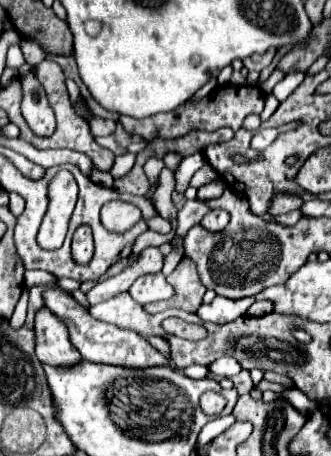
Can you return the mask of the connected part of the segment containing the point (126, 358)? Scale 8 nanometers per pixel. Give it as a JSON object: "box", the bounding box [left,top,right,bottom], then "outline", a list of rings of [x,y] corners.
{"box":[44,289,170,369],"outline":[[[46,289],[44,303],[58,319],[66,323],[70,341],[78,349],[82,359],[88,359],[92,363],[110,363],[110,365],[124,365],[124,367],[136,367],[136,369],[154,367],[154,365],[170,365],[170,361],[162,353],[158,353],[144,337],[140,337],[140,333],[130,329],[118,329],[116,325],[94,319],[84,307],[76,303],[72,293],[66,293],[62,289]]]}

